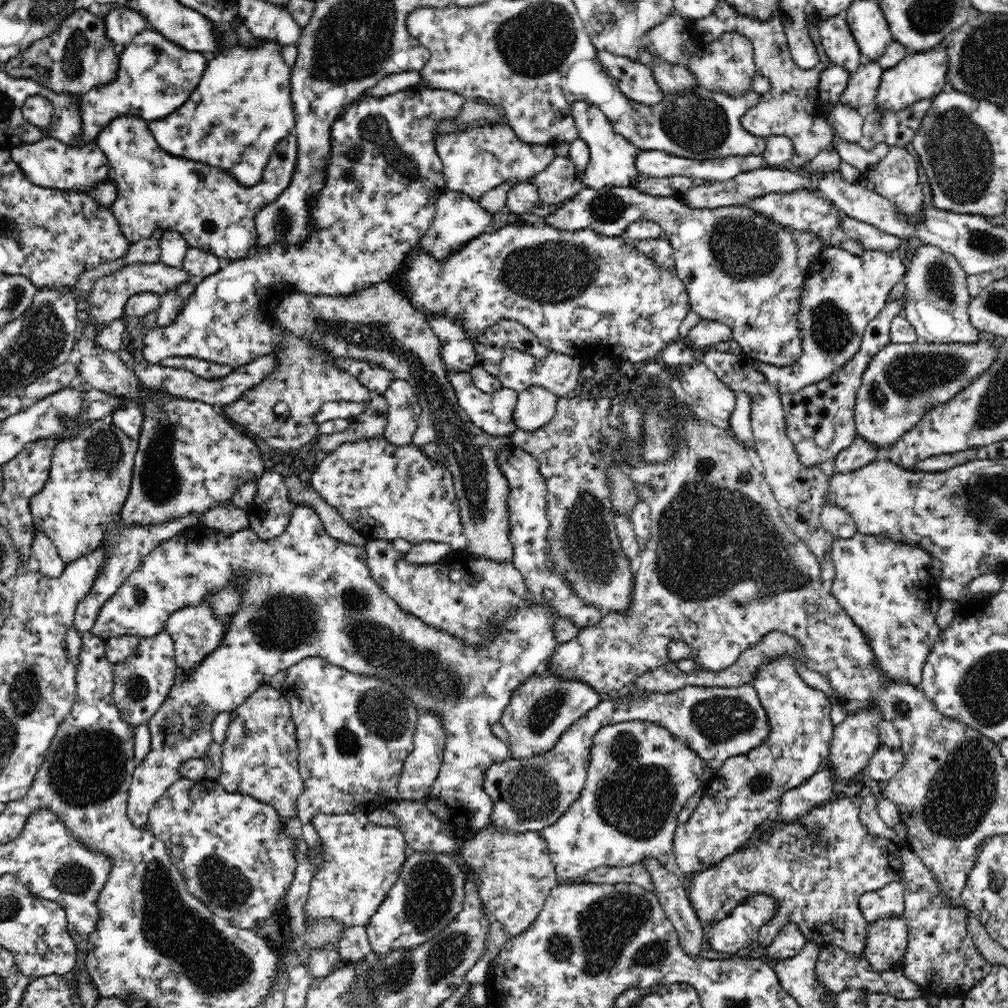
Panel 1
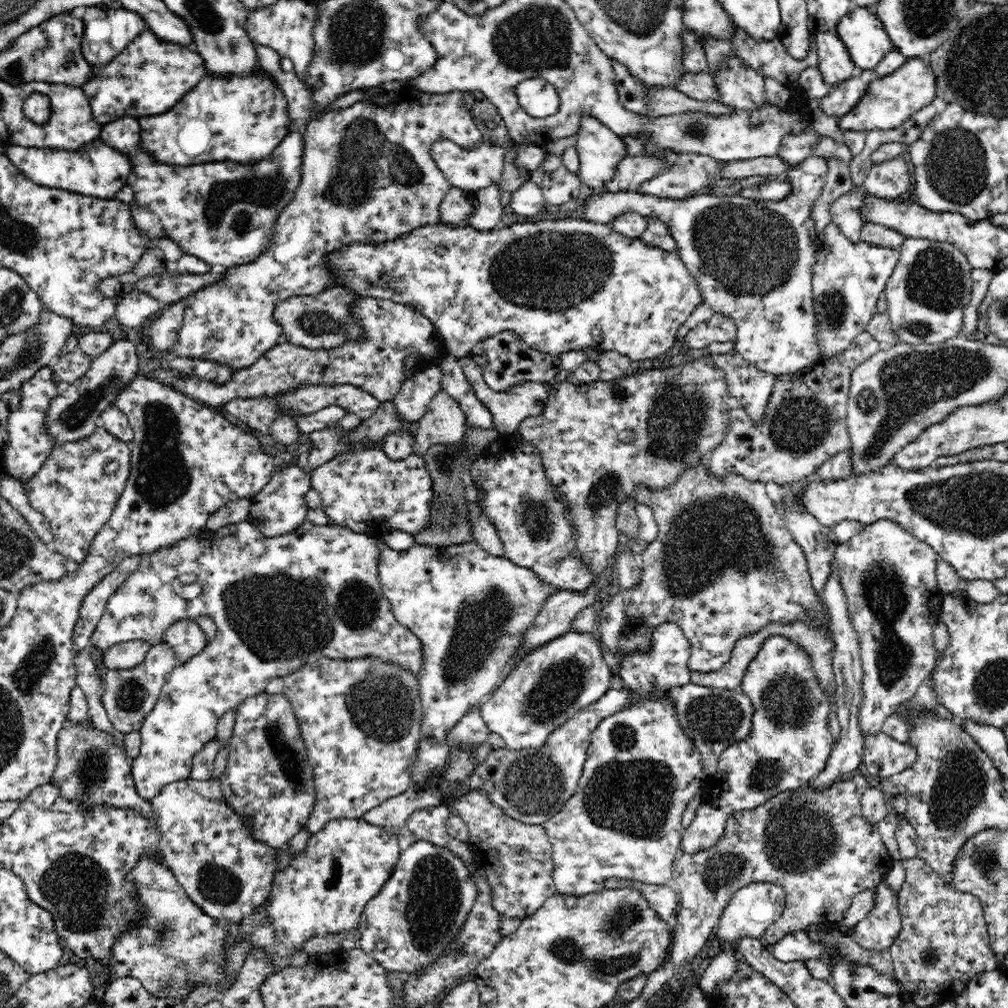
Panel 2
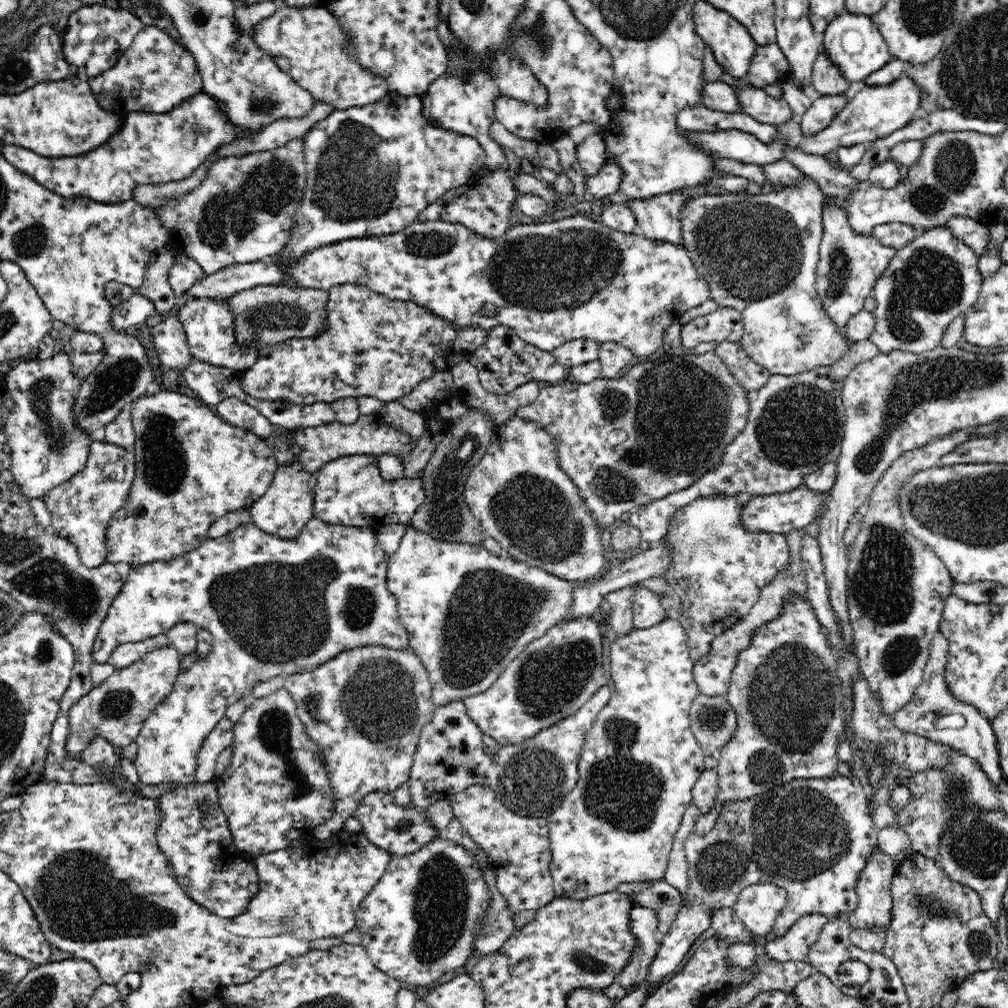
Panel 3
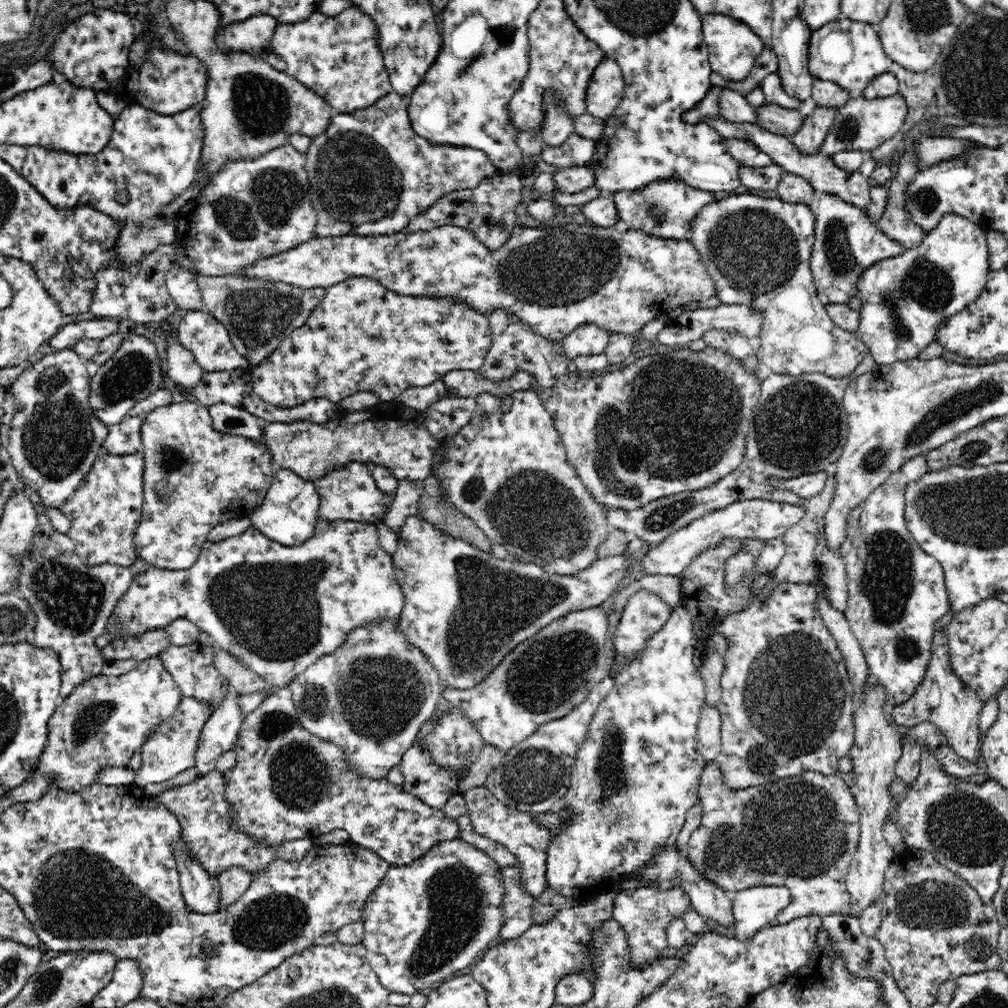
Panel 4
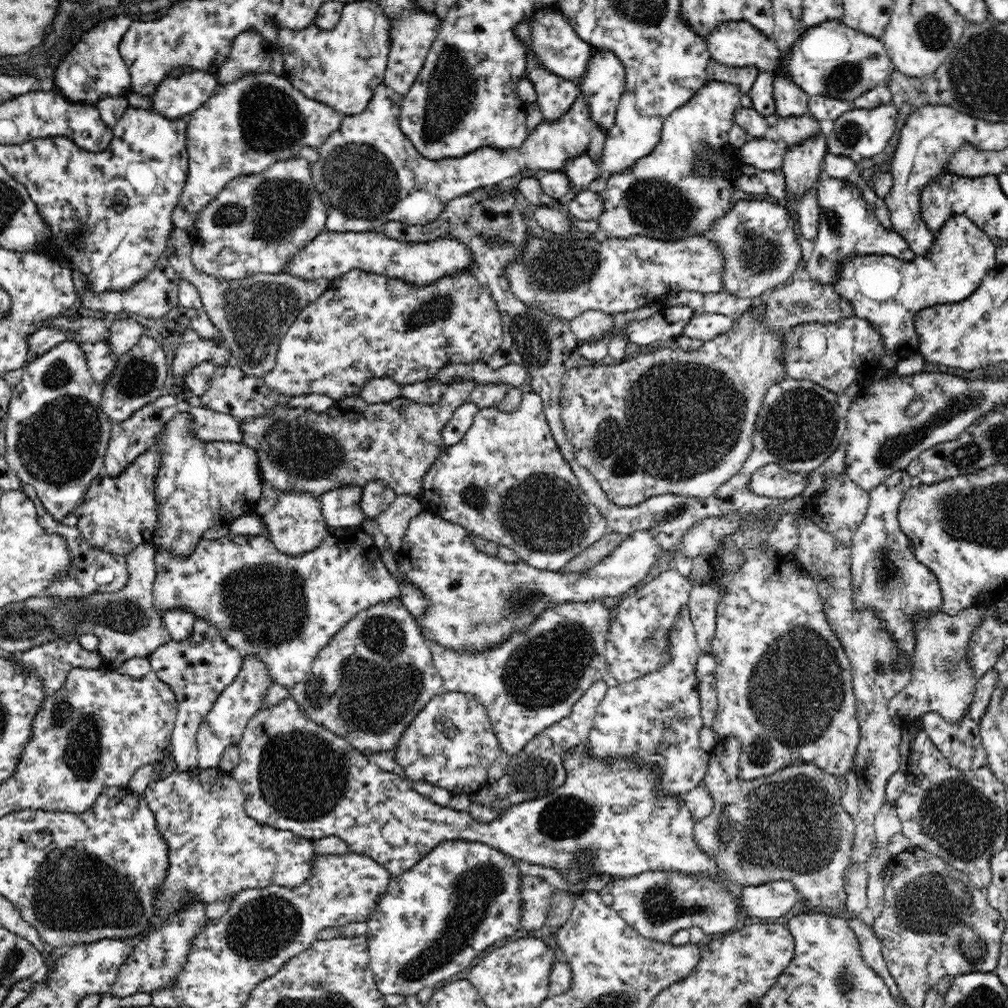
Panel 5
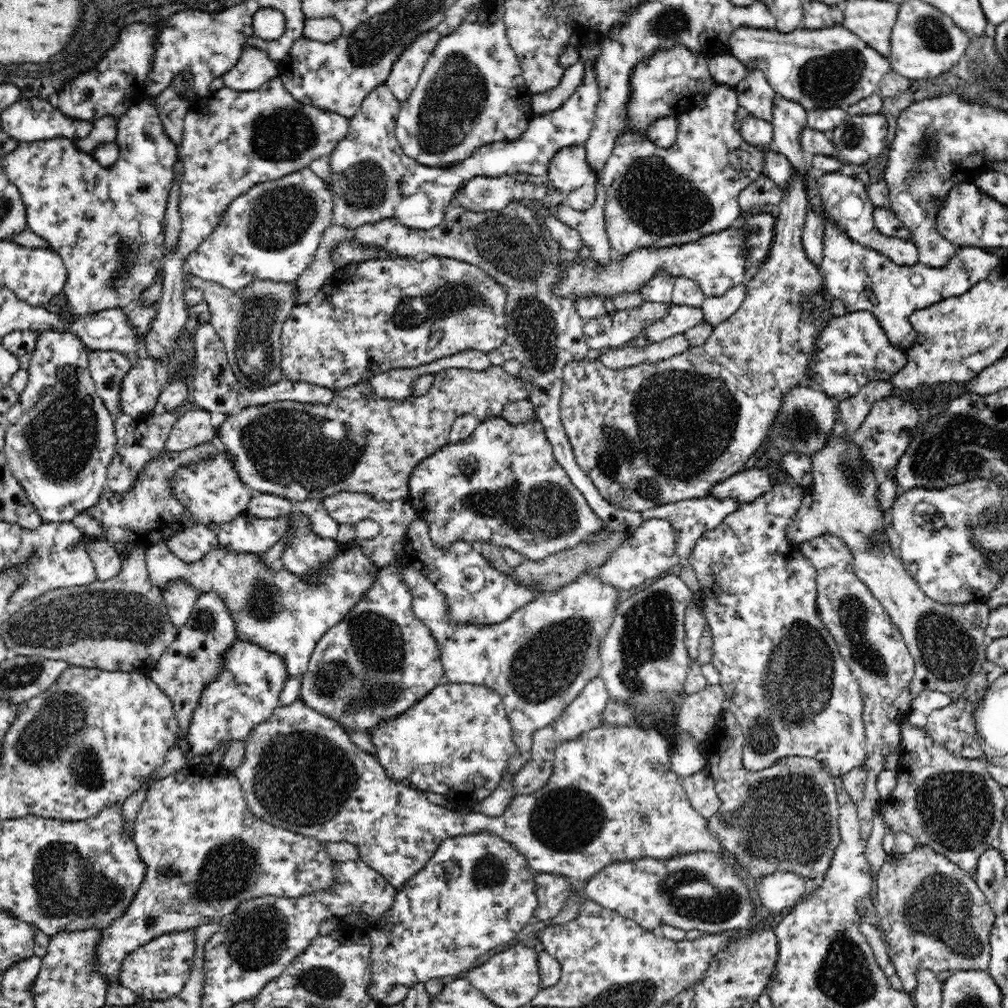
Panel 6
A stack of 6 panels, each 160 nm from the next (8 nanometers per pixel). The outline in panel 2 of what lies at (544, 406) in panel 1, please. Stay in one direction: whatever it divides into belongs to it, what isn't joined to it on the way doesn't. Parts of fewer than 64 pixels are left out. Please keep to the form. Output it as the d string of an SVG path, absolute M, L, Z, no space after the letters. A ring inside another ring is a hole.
M468 355L458 356L456 361L463 367L464 375L467 378L467 382L471 384L472 389L475 390L476 397L480 399L481 403L487 407L492 413L492 429L501 435L505 435L510 432L515 432L520 422L529 416L536 416L542 412L544 408L544 402L548 400L548 385L538 382L524 382L520 385L516 385L510 388L508 391L496 392L486 385L483 380L482 369L476 362L474 362Z

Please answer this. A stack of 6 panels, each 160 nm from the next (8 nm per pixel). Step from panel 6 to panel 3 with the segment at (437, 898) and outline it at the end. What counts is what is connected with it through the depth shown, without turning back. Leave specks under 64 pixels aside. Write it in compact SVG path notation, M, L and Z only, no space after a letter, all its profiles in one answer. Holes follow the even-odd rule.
M445 835L438 836L432 842L426 843L416 854L392 857L387 865L383 877L374 885L371 892L363 898L356 911L355 926L361 932L361 945L368 951L372 962L375 963L378 970L384 971L387 975L400 982L405 982L408 987L416 989L419 986L426 986L431 982L438 981L448 970L464 966L473 955L473 941L478 931L482 929L482 919L485 917L485 911L489 909L489 888L483 877L483 870L478 863L478 859L470 853L470 850L460 844L448 839Z

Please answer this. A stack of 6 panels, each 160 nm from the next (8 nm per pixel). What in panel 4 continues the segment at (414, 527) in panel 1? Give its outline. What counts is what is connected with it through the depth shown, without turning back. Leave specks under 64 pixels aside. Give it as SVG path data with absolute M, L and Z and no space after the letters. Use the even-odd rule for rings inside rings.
M351 462L344 467L337 467L317 479L315 489L320 495L319 516L328 522L352 521L380 524L392 504L394 493L383 492L375 485L370 473L370 466L361 462Z

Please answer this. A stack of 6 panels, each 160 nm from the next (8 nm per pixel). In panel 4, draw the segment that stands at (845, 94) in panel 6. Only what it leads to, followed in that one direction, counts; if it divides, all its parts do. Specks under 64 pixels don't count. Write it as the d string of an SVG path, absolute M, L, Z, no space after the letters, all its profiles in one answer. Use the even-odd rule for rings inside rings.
M707 14L701 18L701 29L708 47L711 69L734 82L748 77L750 65L766 48L761 38L742 21L724 14ZM838 18L812 30L808 47L808 73L812 78L830 80L852 94L860 94L874 78L898 67L884 53L877 27L852 19Z

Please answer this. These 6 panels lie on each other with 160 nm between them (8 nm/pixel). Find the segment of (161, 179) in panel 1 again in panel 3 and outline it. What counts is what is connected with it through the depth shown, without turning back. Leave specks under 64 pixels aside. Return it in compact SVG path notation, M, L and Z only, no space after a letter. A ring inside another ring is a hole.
M292 139L284 146L267 151L217 160L209 167L207 177L200 186L154 211L164 228L168 230L167 245L178 256L184 255L196 261L202 268L203 277L208 278L218 270L231 265L269 260L280 255L289 242L293 218L303 198L306 183L307 168L303 140Z

